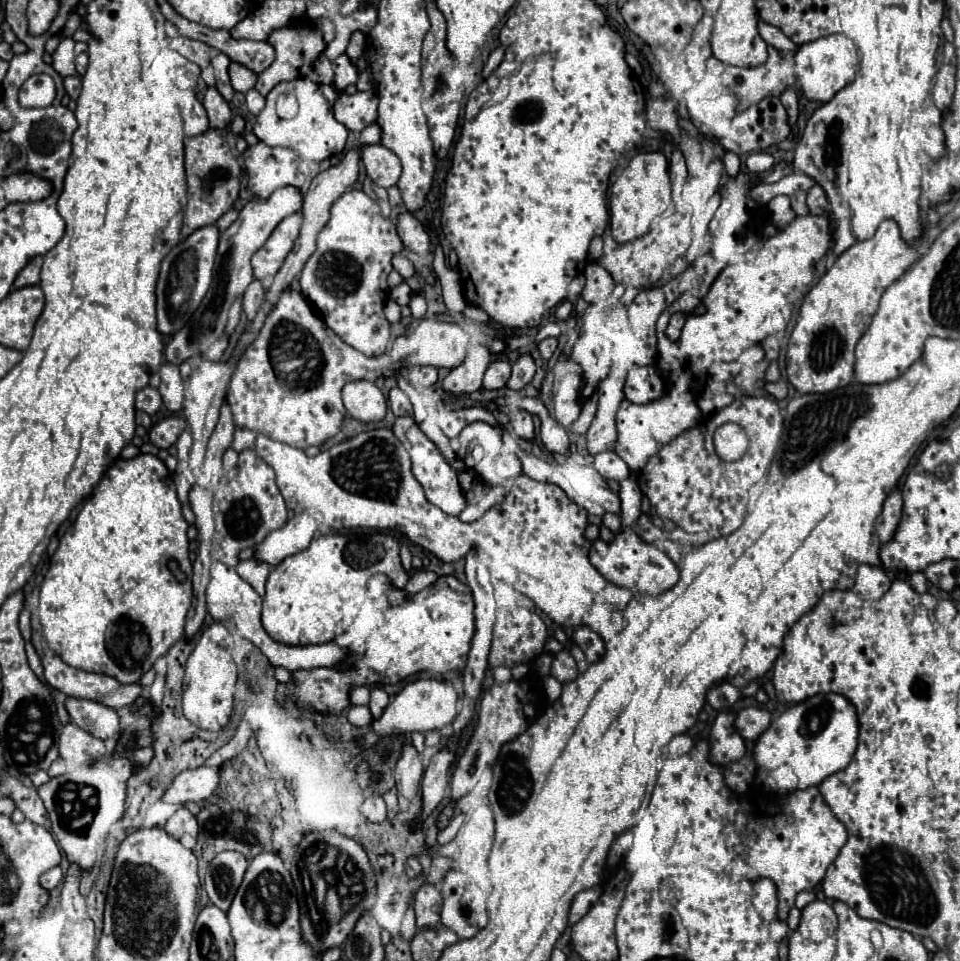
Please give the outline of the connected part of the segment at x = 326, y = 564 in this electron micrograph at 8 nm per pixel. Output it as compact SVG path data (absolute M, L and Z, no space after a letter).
M378 531L368 533L368 539L346 535L314 537L308 549L286 557L270 571L262 605L262 625L274 641L284 645L330 643L358 615L366 581L376 573L386 573L398 589L406 585L410 575L400 563L398 541L394 537Z

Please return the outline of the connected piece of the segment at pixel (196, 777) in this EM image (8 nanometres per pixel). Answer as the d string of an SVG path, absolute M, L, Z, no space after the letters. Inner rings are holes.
M202 765L190 771L182 771L174 779L174 785L170 785L170 789L164 793L162 801L180 803L180 805L188 801L204 801L214 793L218 781L220 781L220 771L216 767Z

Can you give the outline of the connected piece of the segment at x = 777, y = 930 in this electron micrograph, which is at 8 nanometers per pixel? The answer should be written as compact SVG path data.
M774 919L774 921L770 923L770 937L772 937L774 941L782 941L782 939L786 937L786 933L788 933L788 925L786 925L784 921Z

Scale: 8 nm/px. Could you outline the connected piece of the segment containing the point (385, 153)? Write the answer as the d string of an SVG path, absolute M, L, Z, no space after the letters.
M366 145L362 149L362 163L366 167L368 177L378 187L388 189L396 185L400 179L400 173L402 173L400 159L384 145Z

